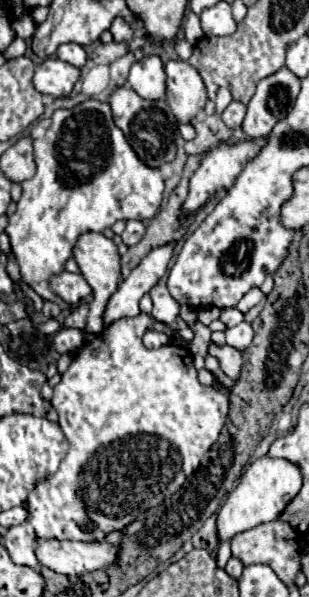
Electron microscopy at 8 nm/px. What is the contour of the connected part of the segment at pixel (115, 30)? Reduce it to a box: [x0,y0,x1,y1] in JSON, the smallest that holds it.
[110,17,134,41]

